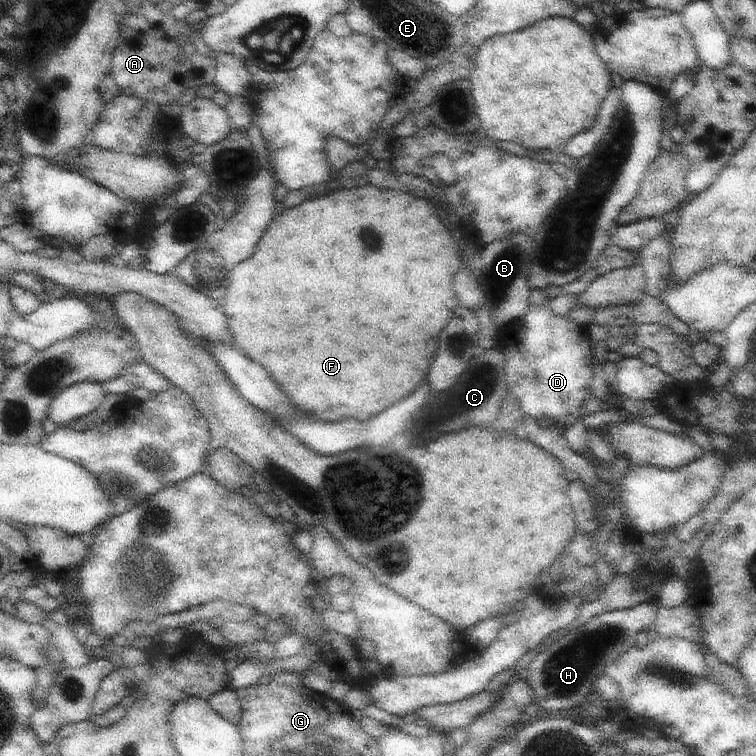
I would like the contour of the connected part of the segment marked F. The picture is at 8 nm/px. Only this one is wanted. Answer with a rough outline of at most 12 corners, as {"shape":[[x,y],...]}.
{"shape":[[426,199],[285,207],[229,272],[309,418],[426,380],[464,248]]}

